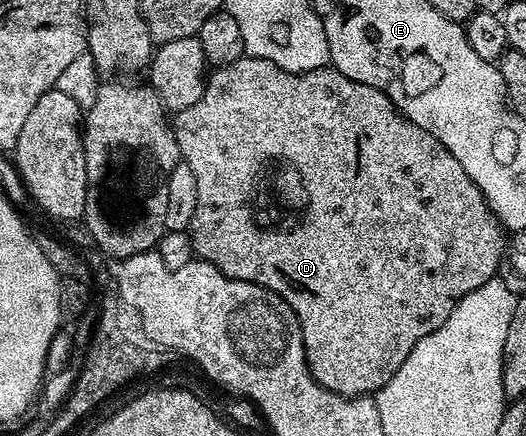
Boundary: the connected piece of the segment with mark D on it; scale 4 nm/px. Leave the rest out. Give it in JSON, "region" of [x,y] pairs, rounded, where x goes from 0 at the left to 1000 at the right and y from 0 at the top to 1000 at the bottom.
{"region":[[[456,126],[445,140],[418,147],[411,158],[416,161],[403,177],[399,170],[392,179],[382,227],[375,227],[375,236],[367,236],[359,245],[338,252],[329,268],[329,294],[346,376],[356,378],[359,392],[367,392],[367,411],[375,411],[375,466],[371,468],[371,482],[363,495],[359,518],[361,562],[369,587],[380,599],[394,599],[405,612],[413,612],[432,635],[471,644],[519,667],[536,690],[549,700],[557,722],[565,727],[565,741],[572,755],[572,778],[576,780],[584,839],[595,860],[595,869],[610,888],[618,888],[635,901],[646,901],[652,911],[711,906],[719,901],[724,888],[732,888],[732,878],[740,878],[740,869],[747,869],[755,842],[762,842],[762,833],[770,833],[778,805],[785,805],[785,796],[793,796],[793,787],[800,775],[823,759],[831,759],[831,750],[838,750],[838,741],[846,741],[846,732],[854,732],[861,704],[869,704],[869,695],[876,686],[884,686],[884,677],[892,677],[892,667],[907,667],[907,658],[914,658],[914,649],[930,649],[930,640],[951,624],[949,608],[952,617],[960,599],[960,544],[956,553],[960,528],[937,493],[933,477],[928,475],[926,459],[918,454],[918,440],[907,429],[907,420],[899,420],[899,411],[892,411],[892,401],[884,401],[884,383],[876,383],[876,374],[869,374],[869,365],[861,365],[857,349],[829,314],[816,310],[816,300],[793,291],[793,282],[779,278],[751,243],[751,234],[730,218],[724,204],[702,200],[694,190],[679,190],[671,181],[663,181],[663,172],[648,172],[648,163],[641,163],[635,154],[559,167],[557,163],[542,163],[534,154],[527,154],[527,144],[511,144],[511,135],[471,131],[468,126]]]}

